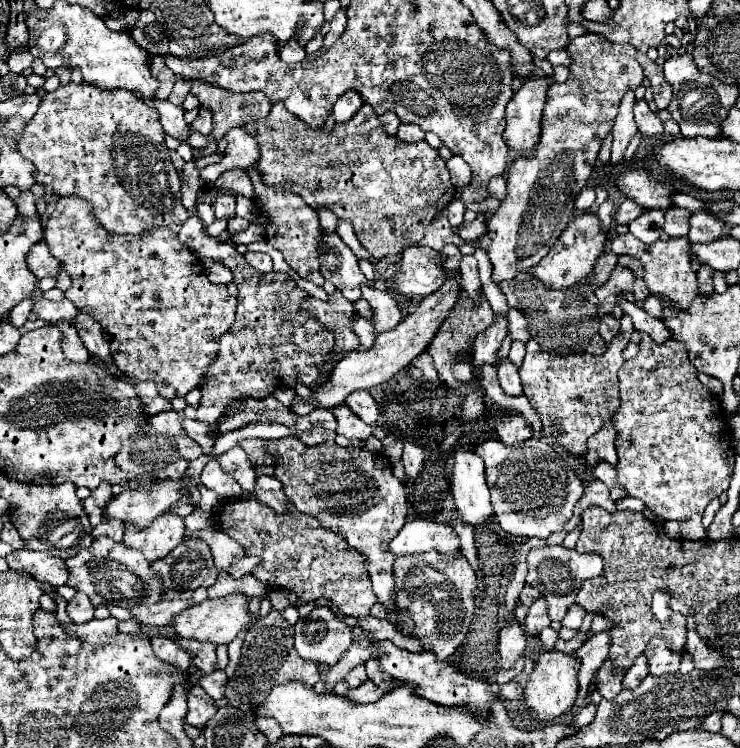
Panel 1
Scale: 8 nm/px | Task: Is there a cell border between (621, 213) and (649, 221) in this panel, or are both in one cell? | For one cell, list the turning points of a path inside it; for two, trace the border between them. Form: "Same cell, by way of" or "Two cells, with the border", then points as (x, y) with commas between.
Two cells, with the border (628, 225), (632, 223), (632, 220), (635, 220), (636, 218), (638, 218), (638, 216), (641, 216), (642, 214), (644, 214), (644, 212), (647, 211)

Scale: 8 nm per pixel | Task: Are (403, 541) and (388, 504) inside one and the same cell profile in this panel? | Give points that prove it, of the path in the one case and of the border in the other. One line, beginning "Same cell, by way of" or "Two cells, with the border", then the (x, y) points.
Two cells, with the border (396, 555), (387, 549), (387, 545), (404, 527), (407, 521)

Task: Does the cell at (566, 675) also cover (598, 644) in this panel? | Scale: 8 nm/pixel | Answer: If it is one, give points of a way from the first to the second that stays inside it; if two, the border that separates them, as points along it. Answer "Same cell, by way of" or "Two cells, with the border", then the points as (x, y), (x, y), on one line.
Two cells, with the border (573, 654), (574, 656), (576, 656), (577, 659), (580, 659), (581, 662), (580, 671), (577, 673), (579, 692), (574, 704), (574, 709)

